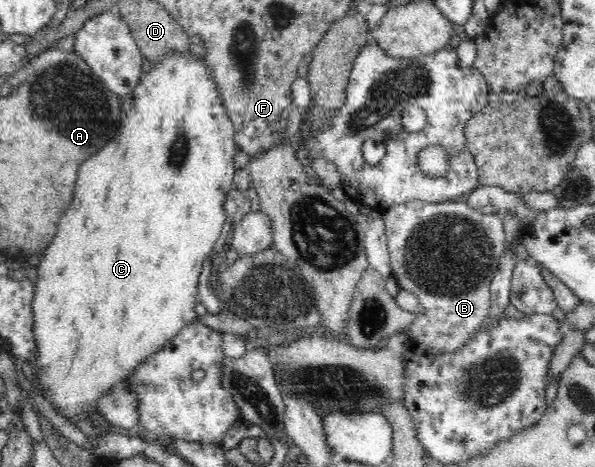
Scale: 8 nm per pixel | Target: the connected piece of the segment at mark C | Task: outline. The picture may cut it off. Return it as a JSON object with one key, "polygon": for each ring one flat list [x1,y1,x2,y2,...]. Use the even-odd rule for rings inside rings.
{"polygon":[[167,53,162,65,156,69,154,67,149,74,144,74,139,85,123,100,125,100,123,102,125,116,121,120,121,128,115,140,111,140,107,148,97,152,93,158,87,160,87,164,79,168,79,180,77,180,71,208,61,216,59,230,36,266,37,276,31,302,33,337,35,337,35,351,37,351,37,358,34,361,39,366,34,378,35,386,41,390,43,397,53,406,53,409,73,425,76,422,72,421,91,422,90,414,101,414,98,400,110,393,117,383,128,380,147,357,159,352,167,341,177,336,183,327,191,324,198,317,195,313,195,304,198,303,198,278,202,271,202,264,207,256,212,254,211,250,225,224,223,202,233,183,233,174,236,169,233,163,236,146,235,129,227,115,227,109,221,105,215,82,201,60,196,60,190,55,183,55,183,53]]}

